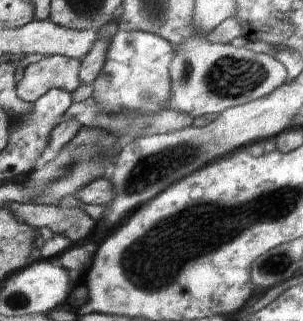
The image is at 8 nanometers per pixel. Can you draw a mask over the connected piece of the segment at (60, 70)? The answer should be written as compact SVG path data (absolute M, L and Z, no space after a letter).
M52 55L30 64L24 69L23 77L16 83L19 99L35 103L39 96L45 95L53 88L73 93L81 86L79 79L81 61Z

